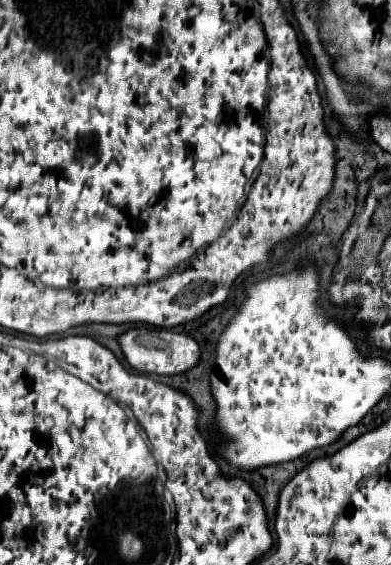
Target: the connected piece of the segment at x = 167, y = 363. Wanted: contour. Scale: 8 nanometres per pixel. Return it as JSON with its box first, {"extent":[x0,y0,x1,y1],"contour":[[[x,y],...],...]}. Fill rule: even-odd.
{"extent":[118,326,202,374],"contour":[[[138,326],[138,328],[122,334],[118,338],[118,342],[120,342],[122,352],[124,352],[126,360],[130,362],[130,366],[136,368],[138,372],[146,372],[146,374],[182,374],[182,372],[188,372],[190,368],[194,368],[202,358],[202,348],[194,338],[172,332],[172,330]]]}

